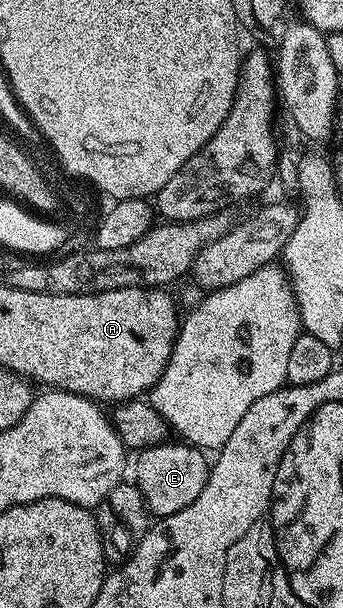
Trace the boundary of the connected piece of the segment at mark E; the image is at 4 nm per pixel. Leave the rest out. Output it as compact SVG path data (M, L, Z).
M188 443L169 444L150 445L136 454L135 484L150 514L157 519L175 515L175 511L183 511L183 507L195 503L195 499L199 499L199 491L203 491L207 483L211 468L210 462L205 462L206 454L197 446Z

